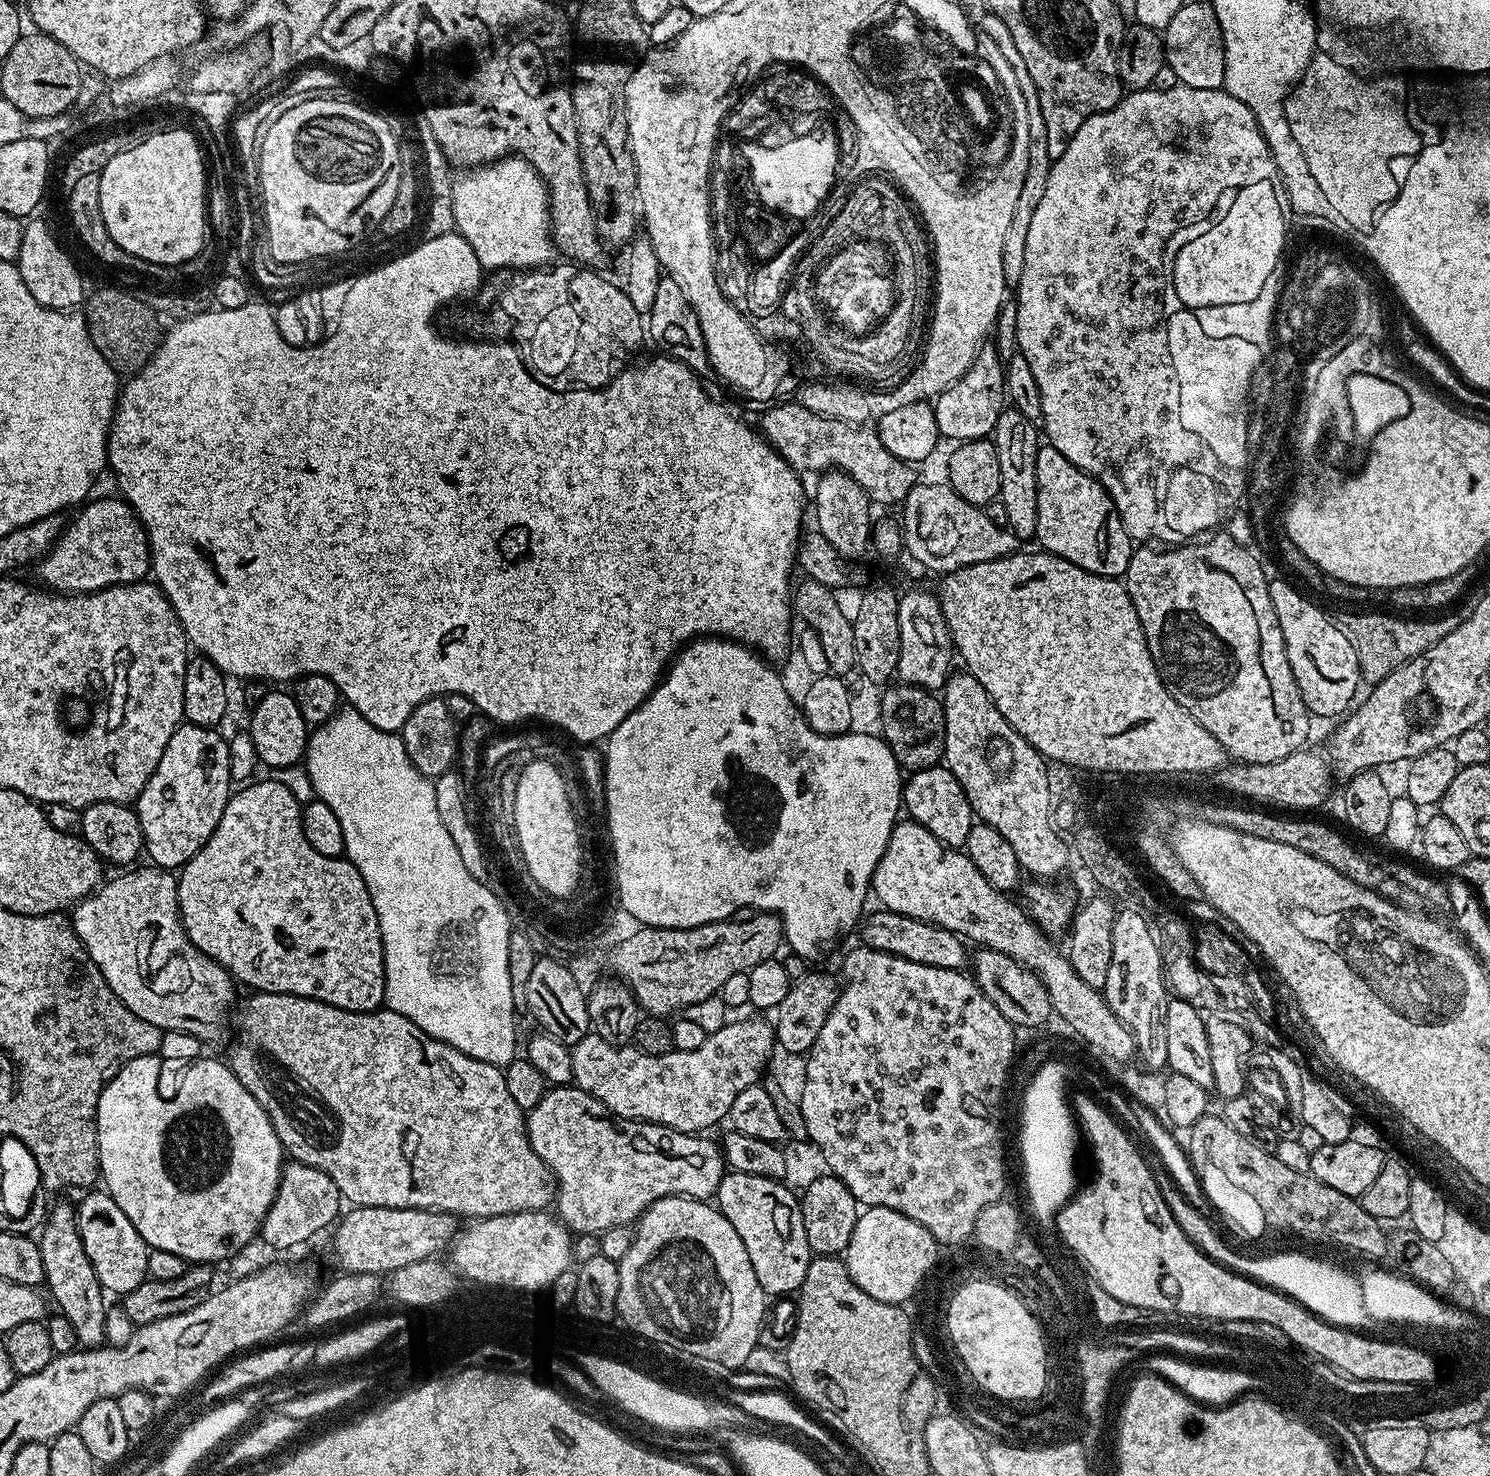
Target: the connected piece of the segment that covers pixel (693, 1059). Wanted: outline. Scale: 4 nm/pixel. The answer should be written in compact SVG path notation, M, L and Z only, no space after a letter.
M736 1020L718 1029L713 1036L712 1033L705 1035L698 1050L673 1050L661 1056L651 1056L635 1046L611 1044L601 1036L589 1034L571 1045L574 1066L572 1078L575 1087L605 1104L609 1113L619 1119L642 1120L646 1124L661 1124L663 1128L672 1128L676 1132L700 1134L705 1131L703 1128L714 1127L723 1116L725 1119L732 1111L734 1098L738 1098L742 1090L757 1083L765 1075L773 1059L772 1048L776 1047L776 1029L764 1020Z

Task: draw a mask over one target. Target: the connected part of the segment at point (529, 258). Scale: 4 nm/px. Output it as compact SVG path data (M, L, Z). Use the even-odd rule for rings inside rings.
M509 154L461 172L452 182L454 228L478 254L481 269L531 270L551 265L558 249L552 239L548 186L530 161Z

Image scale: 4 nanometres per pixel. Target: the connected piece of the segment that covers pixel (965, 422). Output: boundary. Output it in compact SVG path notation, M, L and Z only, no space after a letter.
M985 343L978 350L974 362L970 362L970 370L966 370L966 374L962 374L954 386L935 397L936 425L945 441L983 440L995 433L1000 413L1006 407L1005 367L1005 361L1001 360L995 343Z

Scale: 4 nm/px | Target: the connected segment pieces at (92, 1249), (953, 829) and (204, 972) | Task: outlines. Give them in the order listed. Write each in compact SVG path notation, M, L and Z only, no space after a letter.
M92 1190L81 1204L75 1205L76 1225L82 1238L82 1246L86 1250L86 1258L94 1266L94 1274L98 1274L100 1285L109 1293L123 1294L134 1290L148 1274L148 1243L138 1234L134 1222L122 1214L118 1202L109 1196L107 1191Z
M946 766L913 771L902 788L902 804L907 815L921 824L945 846L963 849L974 823L972 807L954 774Z
M155 866L147 867L140 868L137 872L128 872L125 876L116 876L113 880L111 878L105 879L92 895L84 897L83 900L75 905L74 911L71 913L73 916L70 916L70 923L76 929L76 936L83 942L84 948L88 951L89 958L98 965L101 974L106 978L110 990L114 990L116 997L131 1012L138 1014L138 1018L158 1026L164 1032L185 1032L191 1036L196 1036L201 1042L220 1040L224 1036L224 1027L228 1024L228 1011L231 1010L232 1003L236 1000L237 985L234 983L232 975L222 965L215 964L212 959L206 954L202 954L190 942L190 938L184 929L184 924L180 920L180 903L176 897L177 877L171 871Z

